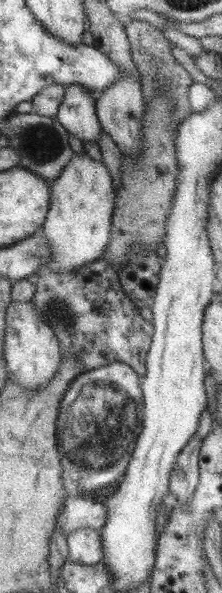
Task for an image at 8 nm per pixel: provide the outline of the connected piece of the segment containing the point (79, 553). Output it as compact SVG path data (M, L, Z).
M80 528L66 537L68 561L93 566L102 562L103 551L100 531L93 528Z

